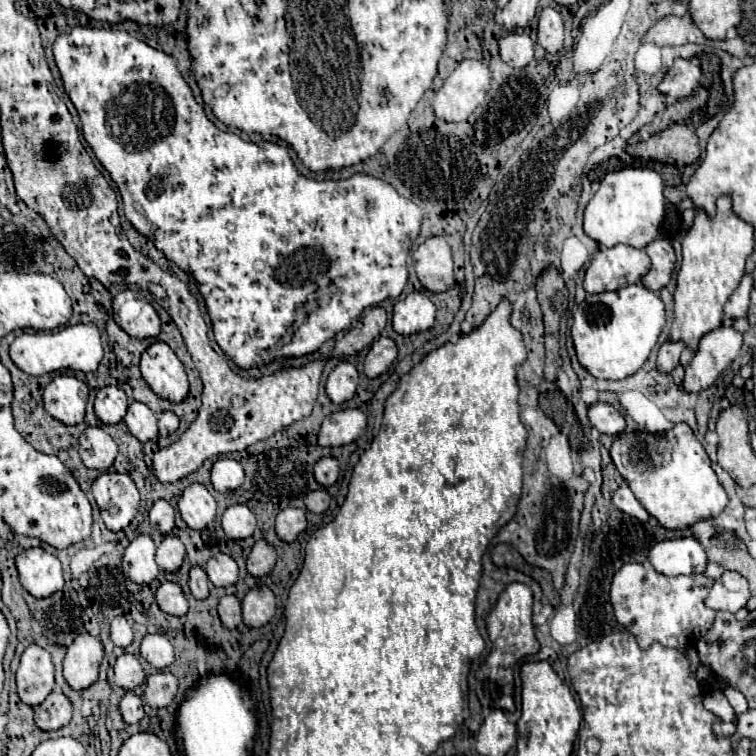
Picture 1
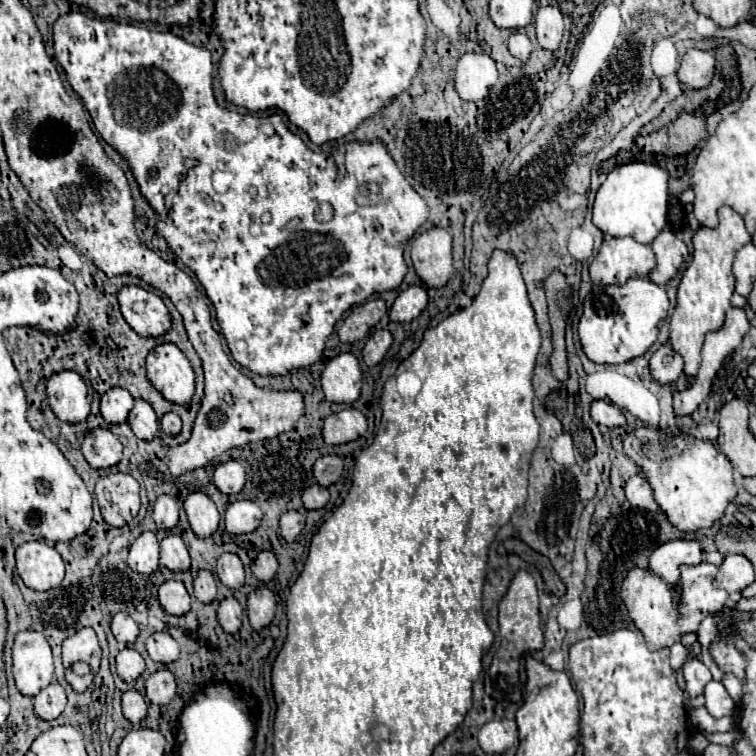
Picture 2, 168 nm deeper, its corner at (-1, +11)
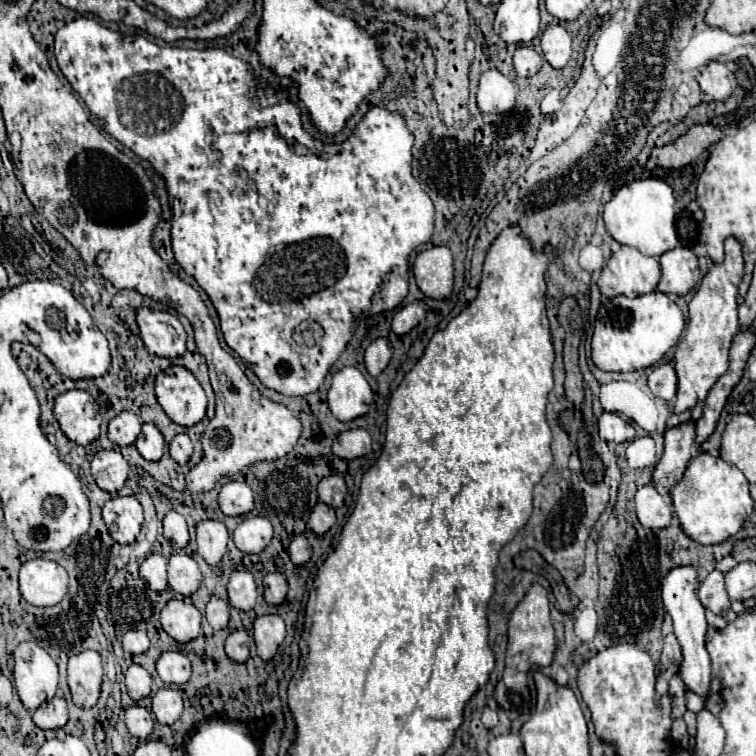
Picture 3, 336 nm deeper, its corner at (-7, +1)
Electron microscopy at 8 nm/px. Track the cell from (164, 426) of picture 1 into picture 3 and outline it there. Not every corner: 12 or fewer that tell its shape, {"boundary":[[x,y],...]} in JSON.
{"boundary":[[176,434],[168,448],[180,466],[194,452],[188,434]]}

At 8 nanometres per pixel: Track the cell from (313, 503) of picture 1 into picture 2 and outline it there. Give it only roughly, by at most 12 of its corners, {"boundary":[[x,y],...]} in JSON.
{"boundary":[[320,484],[304,490],[304,508],[318,510],[328,502],[328,490]]}

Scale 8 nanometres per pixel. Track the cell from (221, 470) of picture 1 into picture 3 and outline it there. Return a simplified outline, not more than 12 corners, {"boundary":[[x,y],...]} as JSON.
{"boundary":[[228,482],[218,504],[226,516],[244,516],[254,510],[246,482]]}

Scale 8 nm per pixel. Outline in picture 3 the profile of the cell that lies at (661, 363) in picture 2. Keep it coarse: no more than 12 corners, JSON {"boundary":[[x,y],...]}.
{"boundary":[[672,364],[656,366],[648,374],[654,396],[670,402],[678,380]]}

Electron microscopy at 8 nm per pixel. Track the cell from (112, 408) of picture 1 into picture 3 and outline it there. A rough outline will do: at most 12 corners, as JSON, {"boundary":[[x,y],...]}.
{"boundary":[[120,412],[108,424],[112,444],[136,442],[142,422],[134,412]]}

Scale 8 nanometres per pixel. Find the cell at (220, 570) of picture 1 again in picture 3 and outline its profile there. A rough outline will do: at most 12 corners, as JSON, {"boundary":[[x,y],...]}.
{"boundary":[[234,572],[228,598],[236,610],[254,608],[258,590],[250,572]]}

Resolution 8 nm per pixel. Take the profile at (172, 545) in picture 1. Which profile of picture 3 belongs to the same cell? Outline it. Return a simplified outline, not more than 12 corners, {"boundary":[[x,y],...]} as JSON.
{"boundary":[[184,552],[170,556],[168,584],[192,596],[202,582],[198,564]]}

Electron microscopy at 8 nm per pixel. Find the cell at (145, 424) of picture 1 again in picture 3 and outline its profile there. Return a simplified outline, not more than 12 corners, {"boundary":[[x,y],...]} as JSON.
{"boundary":[[144,424],[134,444],[142,458],[158,462],[166,442],[154,424]]}

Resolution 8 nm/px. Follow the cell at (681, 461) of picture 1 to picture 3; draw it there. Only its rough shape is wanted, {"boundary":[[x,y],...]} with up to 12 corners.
{"boundary":[[700,452],[670,494],[684,534],[734,536],[754,510],[746,476]]}

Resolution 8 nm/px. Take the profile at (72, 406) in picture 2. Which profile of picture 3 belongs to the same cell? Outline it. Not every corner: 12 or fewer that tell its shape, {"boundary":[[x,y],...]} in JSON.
{"boundary":[[84,390],[56,398],[62,432],[80,446],[100,434],[100,414]]}

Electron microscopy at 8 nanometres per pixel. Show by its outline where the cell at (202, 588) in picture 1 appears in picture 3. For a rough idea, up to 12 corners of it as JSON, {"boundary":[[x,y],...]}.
{"boundary":[[212,598],[206,606],[206,620],[214,630],[230,622],[230,604]]}

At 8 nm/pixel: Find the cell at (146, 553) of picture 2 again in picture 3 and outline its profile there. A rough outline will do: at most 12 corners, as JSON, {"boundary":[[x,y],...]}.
{"boundary":[[148,556],[140,566],[140,576],[156,592],[168,586],[168,558]]}

